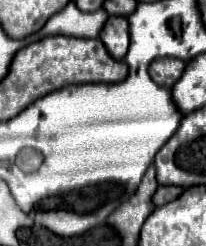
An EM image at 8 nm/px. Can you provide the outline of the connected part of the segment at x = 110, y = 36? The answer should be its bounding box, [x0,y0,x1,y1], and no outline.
[100,17,130,61]

